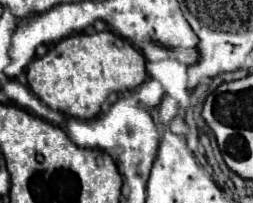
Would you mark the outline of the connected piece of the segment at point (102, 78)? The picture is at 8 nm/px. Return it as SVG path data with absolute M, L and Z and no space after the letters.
M106 30L94 34L82 32L60 40L42 58L30 62L26 78L32 92L52 110L88 120L100 112L100 104L112 92L132 90L144 82L146 60L142 52L118 34Z

